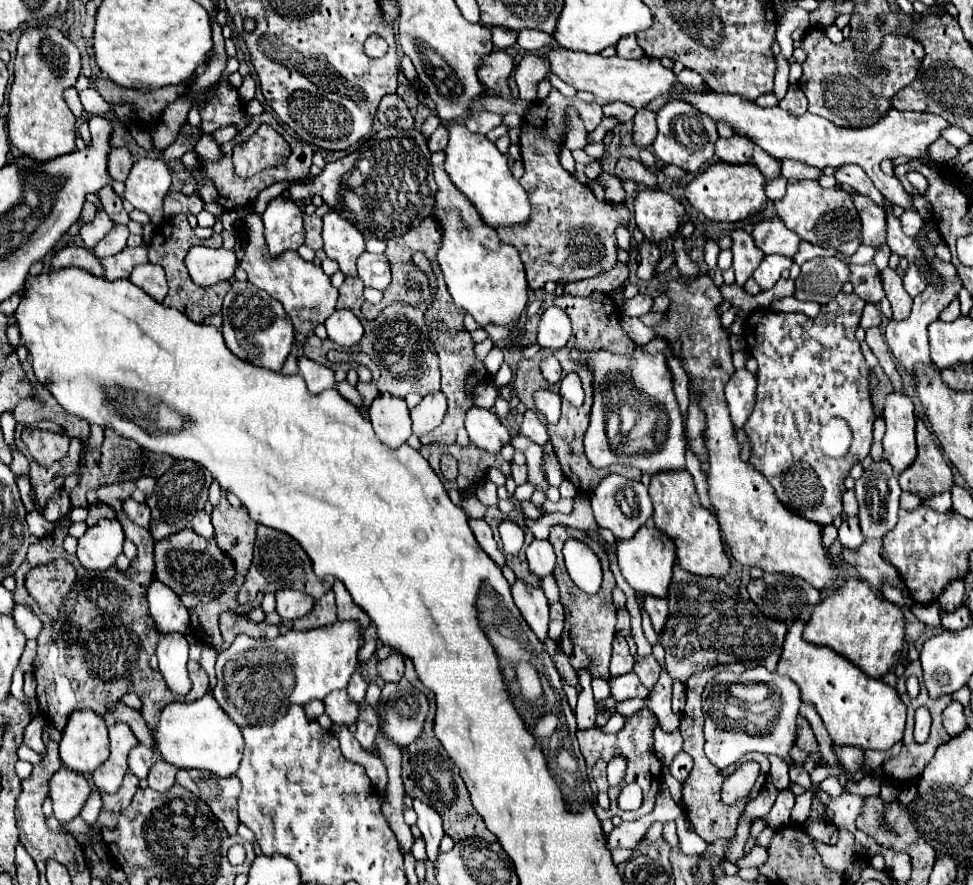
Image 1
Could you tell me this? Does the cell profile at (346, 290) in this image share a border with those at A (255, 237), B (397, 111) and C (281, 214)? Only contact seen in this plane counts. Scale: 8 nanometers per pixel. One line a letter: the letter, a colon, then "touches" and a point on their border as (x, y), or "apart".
A: touches (338, 298)
B: apart
C: apart

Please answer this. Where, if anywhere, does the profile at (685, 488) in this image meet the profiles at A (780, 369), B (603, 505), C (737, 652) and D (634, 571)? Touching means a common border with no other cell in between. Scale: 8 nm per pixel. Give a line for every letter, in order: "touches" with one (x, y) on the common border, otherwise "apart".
A: apart
B: touches (651, 503)
C: touches (697, 573)
D: touches (667, 537)

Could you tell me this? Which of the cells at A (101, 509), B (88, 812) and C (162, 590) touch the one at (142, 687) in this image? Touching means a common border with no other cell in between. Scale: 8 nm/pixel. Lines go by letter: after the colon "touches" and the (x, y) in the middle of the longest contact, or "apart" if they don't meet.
A: touches (109, 506)
B: apart
C: touches (147, 607)

